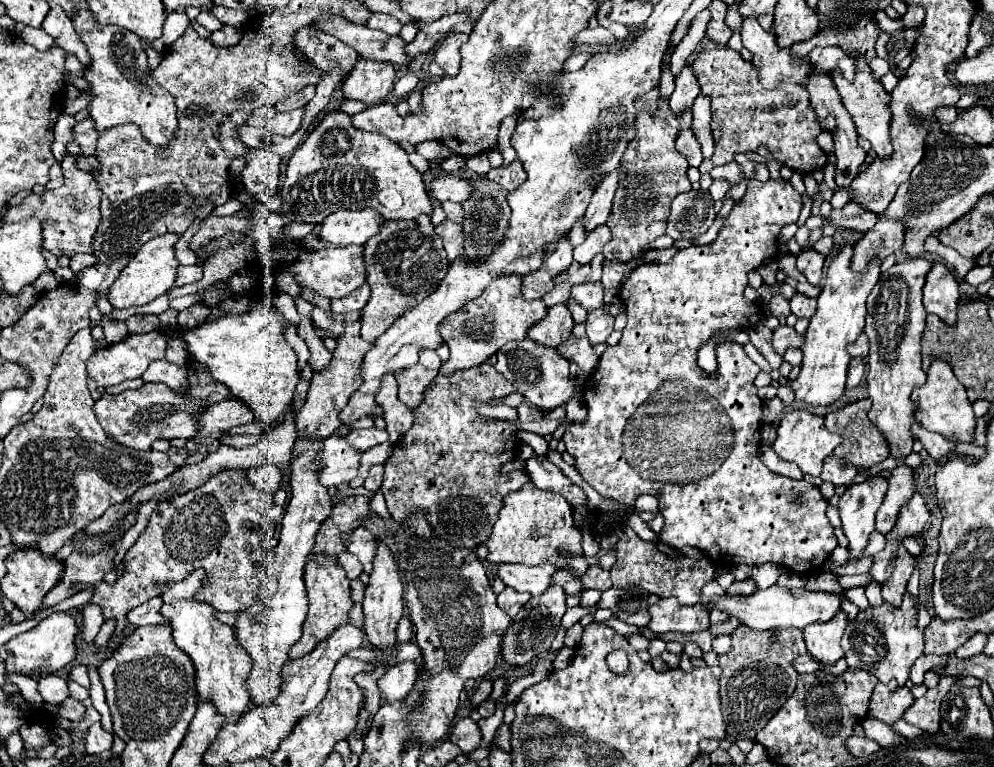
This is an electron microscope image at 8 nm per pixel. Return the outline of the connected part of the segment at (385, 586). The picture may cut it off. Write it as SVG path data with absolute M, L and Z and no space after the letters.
M377 539L377 557L373 561L373 571L369 575L369 583L365 587L365 597L363 597L363 613L365 613L365 635L371 645L381 647L381 649L393 649L397 639L395 639L395 627L397 621L403 617L403 585L399 579L399 569L393 561L391 549L383 539Z

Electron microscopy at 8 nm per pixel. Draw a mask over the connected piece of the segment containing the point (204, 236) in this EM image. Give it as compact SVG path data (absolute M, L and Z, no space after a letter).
M209 215L205 221L203 221L203 225L201 225L201 229L193 235L193 239L191 239L191 245L189 245L189 249L193 251L197 251L201 245L205 245L205 243L209 243L211 239L215 239L215 237L221 237L221 235L225 235L225 233L229 233L229 231L245 231L245 233L251 233L255 229L255 223L251 223L251 219L243 219L243 217L239 217L239 215L231 215L231 217L215 217L215 215Z

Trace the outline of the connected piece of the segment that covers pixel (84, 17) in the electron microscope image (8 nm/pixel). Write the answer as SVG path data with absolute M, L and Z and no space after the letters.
M79 11L71 17L71 21L91 55L89 65L83 67L83 79L89 81L91 101L87 111L95 121L95 129L103 131L113 125L137 123L149 143L165 147L177 127L175 101L171 93L167 93L149 77L147 55L139 37L115 25L99 25L99 21L91 17L91 11Z

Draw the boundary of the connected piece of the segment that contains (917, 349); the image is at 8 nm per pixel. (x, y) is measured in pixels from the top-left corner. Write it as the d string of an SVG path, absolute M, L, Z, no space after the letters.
M909 257L897 261L889 271L881 273L877 285L867 297L867 325L865 333L869 337L869 357L867 357L867 389L873 407L869 419L885 435L893 457L905 457L911 453L913 439L909 425L915 421L915 403L911 401L911 391L925 383L925 373L921 369L921 333L925 329L925 309L921 303L921 289L931 263L923 257Z

